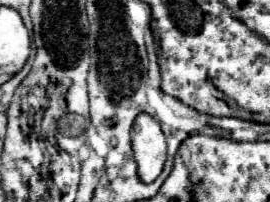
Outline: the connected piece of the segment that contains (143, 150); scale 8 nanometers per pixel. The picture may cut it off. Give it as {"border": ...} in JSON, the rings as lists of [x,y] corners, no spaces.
{"border":[[[141,114],[137,116],[131,132],[133,154],[137,164],[137,176],[141,182],[151,184],[163,170],[167,158],[167,142],[155,118]]]}

